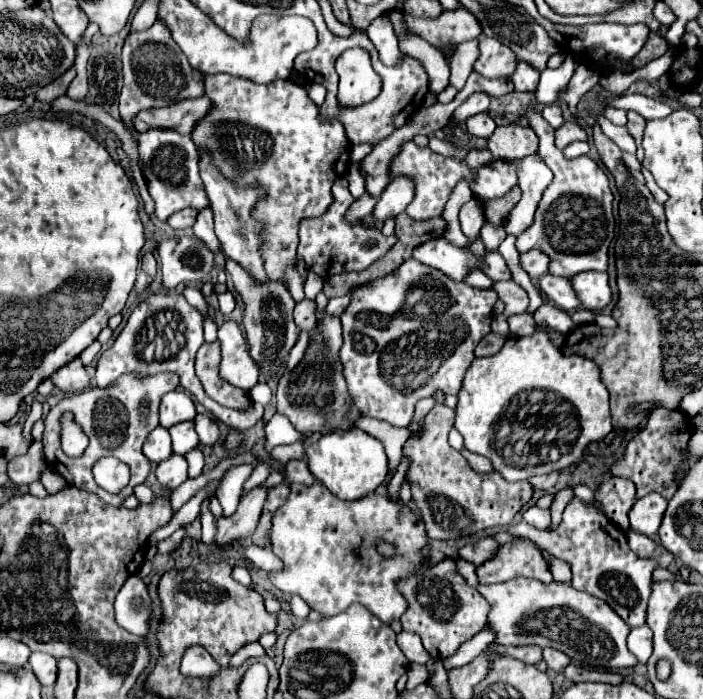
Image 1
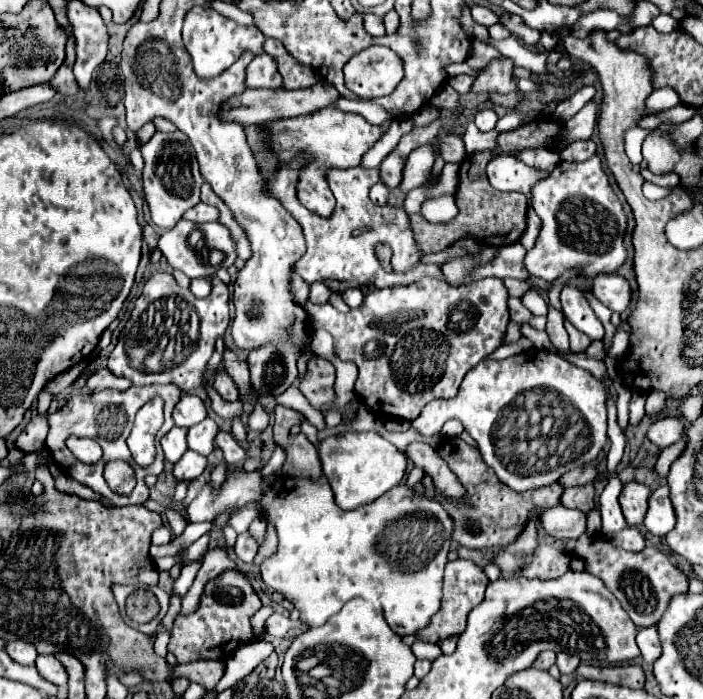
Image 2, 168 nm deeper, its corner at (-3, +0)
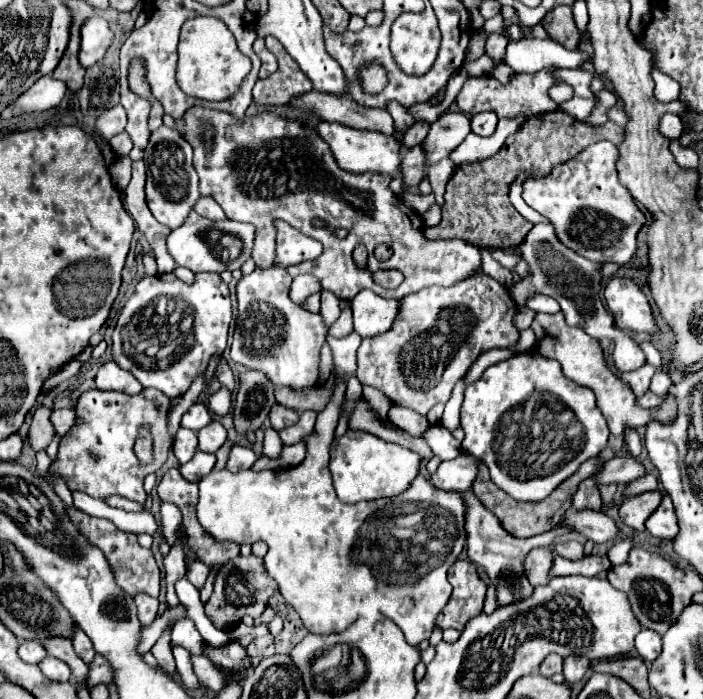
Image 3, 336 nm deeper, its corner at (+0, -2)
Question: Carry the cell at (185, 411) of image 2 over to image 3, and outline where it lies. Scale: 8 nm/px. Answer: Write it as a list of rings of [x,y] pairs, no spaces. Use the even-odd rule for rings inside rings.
[[[196,402],[184,416],[182,416],[182,428],[188,428],[188,430],[194,430],[198,432],[200,428],[208,426],[212,422],[212,414],[208,410],[208,406]]]

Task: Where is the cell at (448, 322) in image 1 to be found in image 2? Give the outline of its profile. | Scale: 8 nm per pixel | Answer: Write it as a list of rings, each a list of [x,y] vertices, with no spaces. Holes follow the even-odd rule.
[[[421,278],[411,286],[393,286],[383,290],[369,290],[363,304],[346,314],[339,312],[331,304],[315,306],[307,302],[305,306],[309,320],[315,328],[325,328],[331,332],[341,360],[349,360],[359,368],[355,382],[355,392],[361,402],[381,418],[401,418],[413,422],[425,404],[437,398],[453,398],[459,390],[463,376],[479,364],[485,356],[493,354],[503,344],[503,334],[509,324],[507,310],[507,290],[499,278],[483,278],[465,286],[449,286],[439,278]],[[387,316],[415,316],[415,320],[401,324],[395,334],[383,334],[383,322]],[[447,326],[461,326],[467,332],[453,332]]]

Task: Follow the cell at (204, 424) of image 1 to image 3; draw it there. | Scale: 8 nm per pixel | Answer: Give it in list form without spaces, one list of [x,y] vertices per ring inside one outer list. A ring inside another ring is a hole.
[[[236,444],[236,448],[232,448],[232,452],[230,452],[230,458],[228,458],[228,466],[226,466],[226,468],[228,468],[230,472],[240,472],[240,470],[252,468],[254,462],[256,462],[254,450]]]

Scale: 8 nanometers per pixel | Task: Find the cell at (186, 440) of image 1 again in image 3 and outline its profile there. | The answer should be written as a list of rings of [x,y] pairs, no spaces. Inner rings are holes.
[[[212,422],[198,432],[198,450],[216,452],[226,442],[226,428],[220,422]]]

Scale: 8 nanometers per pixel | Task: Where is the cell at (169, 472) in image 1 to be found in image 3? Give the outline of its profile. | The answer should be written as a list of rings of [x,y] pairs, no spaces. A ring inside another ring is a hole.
[[[198,450],[196,456],[188,464],[180,466],[180,472],[182,472],[182,476],[186,480],[200,482],[204,476],[208,476],[212,472],[214,464],[216,464],[216,456],[214,454],[208,454],[208,452],[200,452]]]

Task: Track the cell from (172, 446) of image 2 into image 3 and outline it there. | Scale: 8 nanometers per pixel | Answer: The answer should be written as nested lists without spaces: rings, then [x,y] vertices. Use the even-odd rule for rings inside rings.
[[[180,428],[178,434],[176,434],[176,438],[174,438],[174,454],[176,454],[178,462],[186,464],[196,454],[196,448],[198,448],[196,432]]]

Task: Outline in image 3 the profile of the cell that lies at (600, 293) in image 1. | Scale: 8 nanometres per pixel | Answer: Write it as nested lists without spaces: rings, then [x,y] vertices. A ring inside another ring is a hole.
[[[610,278],[604,296],[618,328],[646,334],[656,332],[656,320],[652,316],[650,302],[632,278]]]

